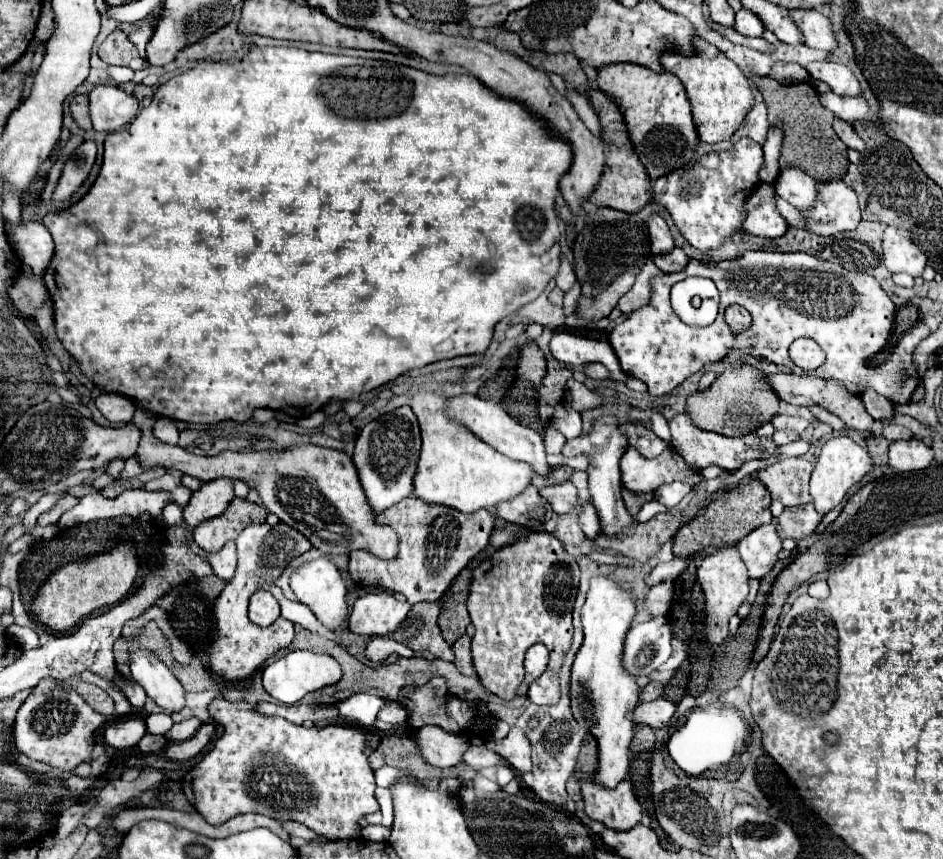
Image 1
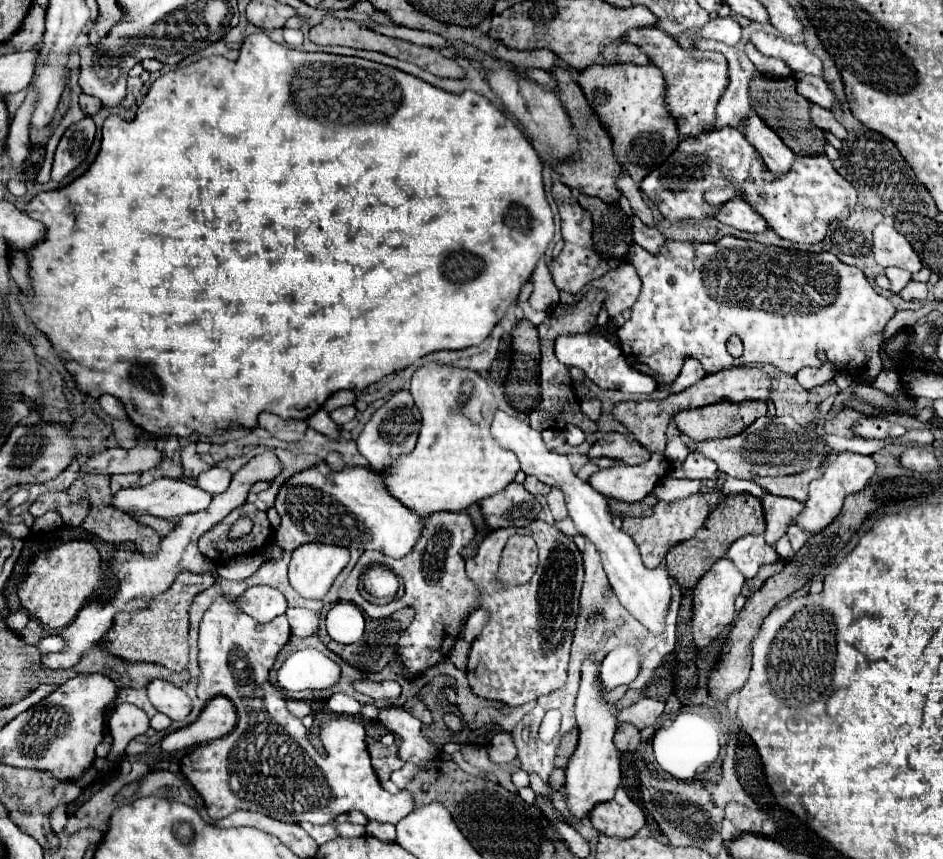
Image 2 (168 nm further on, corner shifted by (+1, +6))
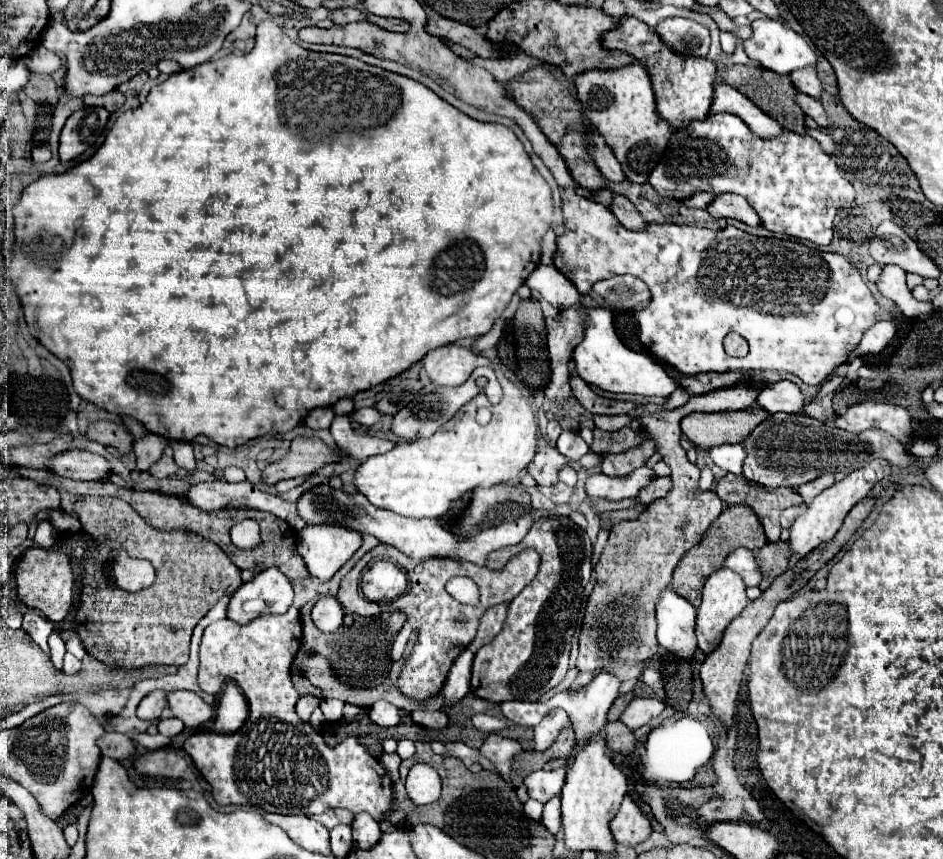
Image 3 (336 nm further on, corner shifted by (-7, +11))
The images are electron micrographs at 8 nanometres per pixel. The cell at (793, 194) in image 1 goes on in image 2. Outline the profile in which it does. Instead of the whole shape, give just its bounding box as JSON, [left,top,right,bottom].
[744,114,794,176]

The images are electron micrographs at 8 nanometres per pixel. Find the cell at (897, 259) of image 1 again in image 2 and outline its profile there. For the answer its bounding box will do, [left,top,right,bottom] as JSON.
[874,224,922,272]

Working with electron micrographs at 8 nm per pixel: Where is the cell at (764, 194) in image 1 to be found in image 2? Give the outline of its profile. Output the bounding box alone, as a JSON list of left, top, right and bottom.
[716,196,768,232]

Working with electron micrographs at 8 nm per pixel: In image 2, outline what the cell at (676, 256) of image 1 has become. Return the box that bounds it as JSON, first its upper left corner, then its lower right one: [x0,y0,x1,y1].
[632,216,666,254]

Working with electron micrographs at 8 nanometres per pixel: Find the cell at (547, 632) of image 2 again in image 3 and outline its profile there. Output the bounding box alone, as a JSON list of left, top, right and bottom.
[470,517,592,703]

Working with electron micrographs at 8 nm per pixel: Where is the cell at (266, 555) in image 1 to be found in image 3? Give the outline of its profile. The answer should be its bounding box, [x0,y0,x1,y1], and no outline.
[184,607,392,819]

